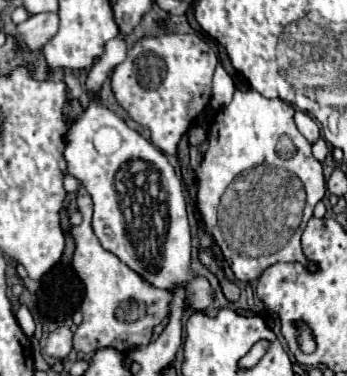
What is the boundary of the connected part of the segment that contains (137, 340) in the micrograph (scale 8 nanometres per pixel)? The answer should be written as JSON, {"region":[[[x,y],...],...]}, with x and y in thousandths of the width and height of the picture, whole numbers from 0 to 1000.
{"region":[[[231,519],[225,551],[236,566],[236,593],[225,604],[213,598],[202,604],[202,620],[219,641],[207,710],[236,742],[248,774],[242,774],[242,801],[231,811],[242,848],[213,886],[213,928],[265,944],[282,928],[329,923],[357,941],[392,923],[427,918],[438,902],[438,875],[484,838],[490,779],[427,758],[403,731],[369,715],[334,678],[294,662],[259,604],[259,577],[265,577],[259,519]]]}

